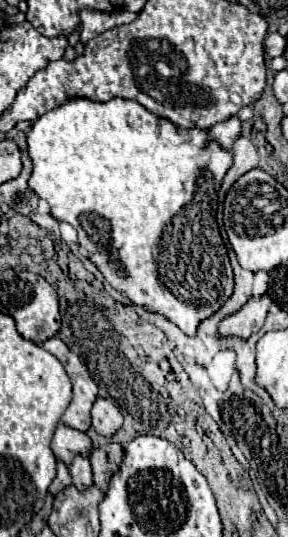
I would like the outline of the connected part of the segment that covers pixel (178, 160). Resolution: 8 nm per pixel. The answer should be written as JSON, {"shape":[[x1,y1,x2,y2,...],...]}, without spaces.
{"shape":[[70,98,62,106,40,116,34,122,26,136,26,142,28,142,28,156,34,166,32,176,28,180,30,188,38,194,38,198,44,198,50,204,50,214,56,220,68,222,78,230,80,246,90,252,90,256,92,256,90,260,98,266,98,270,104,274,104,278,110,282,112,288,116,288,118,292,126,292,126,296,134,304,146,306,152,312,164,314,178,328,182,328,182,332,186,332,188,336,192,336,196,332,196,326,204,318,212,316,230,298,232,288,234,288,232,266,230,266,228,252,226,252,226,246,222,242,222,236,220,236,220,230,216,224,216,210,218,210,218,188,220,188,220,182,222,182,226,170,232,166,232,152,224,150,216,140,210,140,208,130,200,130,200,128,182,130,176,124,172,124,170,120,148,112,136,100,112,98,108,102,94,102,90,98]]}

